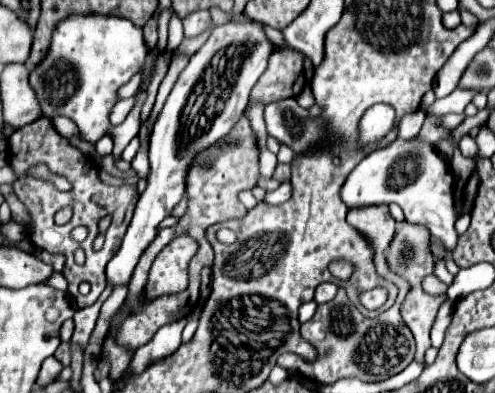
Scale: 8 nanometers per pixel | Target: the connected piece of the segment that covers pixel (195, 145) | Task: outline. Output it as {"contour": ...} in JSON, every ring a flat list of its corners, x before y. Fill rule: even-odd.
{"contour":[[246,20,214,28,206,44,190,58,190,64,178,76,178,82,174,84,166,106,154,124,148,154,148,186,138,198,122,248,106,266,108,284,118,286,130,282,140,254,156,238,156,226,170,216,172,208,184,196,184,172,188,172,188,162,192,162,192,156,196,156,200,148,208,148,208,144,214,144,220,140,220,136,230,132,232,124,236,124,236,120,242,116,250,90,264,74,268,58,274,50,276,46,266,36,262,24,256,20]]}

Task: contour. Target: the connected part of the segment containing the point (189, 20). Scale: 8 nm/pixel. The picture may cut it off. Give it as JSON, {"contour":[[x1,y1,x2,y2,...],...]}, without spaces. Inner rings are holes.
{"contour":[[192,12,182,22,184,22,184,34,196,36,196,34,204,32,206,28,210,28,212,18,210,18,210,12]]}

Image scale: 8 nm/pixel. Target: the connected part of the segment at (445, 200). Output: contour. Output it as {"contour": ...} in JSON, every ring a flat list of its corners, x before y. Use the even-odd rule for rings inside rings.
{"contour":[[410,138,394,140,388,146,372,150,350,172,342,188,342,200,348,208,396,202,410,224,426,226,430,234,448,248,448,256,456,248,458,234,454,230,454,222,458,216,454,210,454,174,450,172,448,162,438,156,434,144]]}

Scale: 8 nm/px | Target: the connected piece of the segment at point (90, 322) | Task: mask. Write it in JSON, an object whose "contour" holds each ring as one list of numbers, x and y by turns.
{"contour":[[106,286,104,294,100,296,100,300,94,304,94,306,88,306,88,308,82,308,76,312,74,316,74,324,76,324,76,330,74,330,74,336,72,336,72,344,78,344,82,350,86,350,88,342,90,342,90,336,92,336,92,330,96,326,96,320,98,320,98,314,100,314,100,308,104,304,104,300,112,294,112,286]]}

